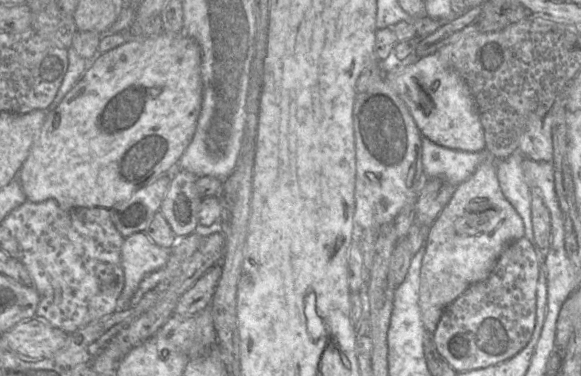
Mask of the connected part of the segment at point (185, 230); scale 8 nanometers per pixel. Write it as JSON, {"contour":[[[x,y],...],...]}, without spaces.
{"contour":[[[179,170],[172,177],[160,208],[178,240],[193,234],[198,228],[202,202],[196,190],[198,178],[191,172]]]}

